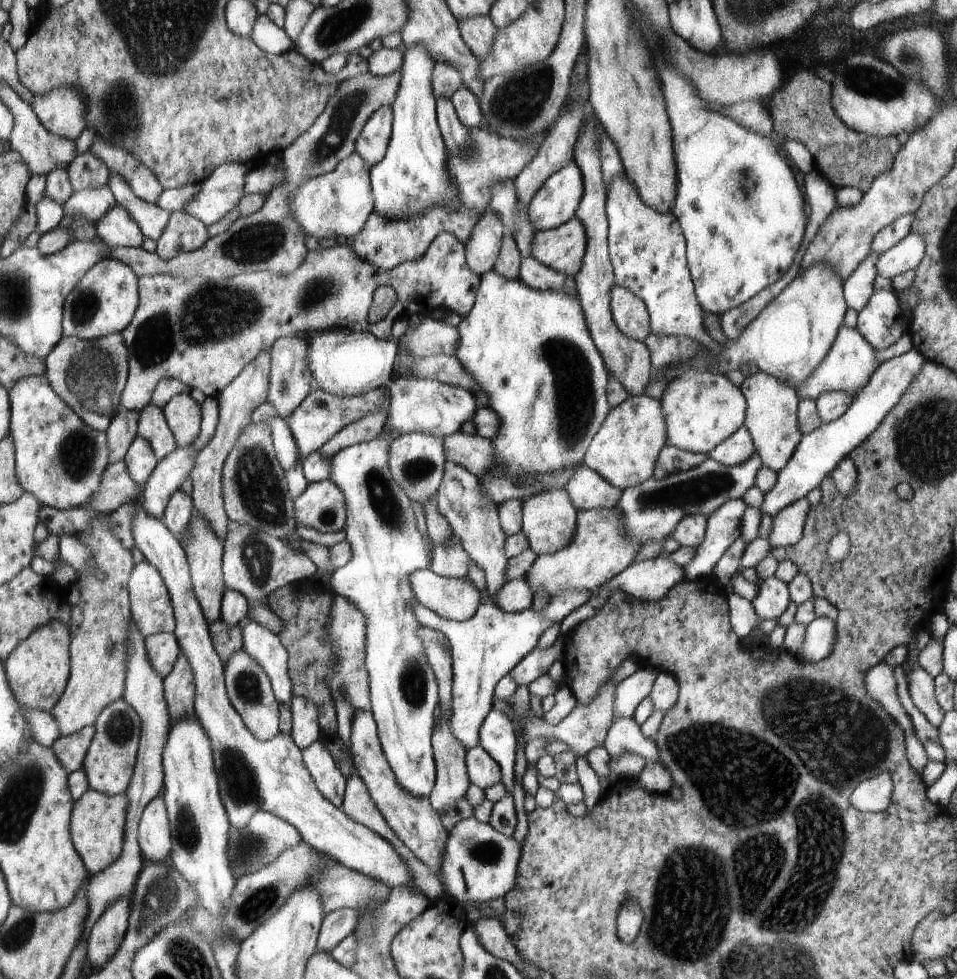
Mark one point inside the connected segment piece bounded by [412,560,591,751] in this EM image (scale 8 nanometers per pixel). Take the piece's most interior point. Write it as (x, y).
(484, 648)

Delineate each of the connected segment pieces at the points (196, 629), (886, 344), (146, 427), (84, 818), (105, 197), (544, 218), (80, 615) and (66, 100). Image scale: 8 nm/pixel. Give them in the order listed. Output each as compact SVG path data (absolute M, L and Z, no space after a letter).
M140 501L136 503L132 520L132 538L133 546L142 552L144 560L156 567L168 589L176 619L174 636L194 674L194 712L212 744L220 798L231 826L240 830L256 812L265 811L292 824L308 846L336 858L346 868L387 885L417 888L404 860L398 858L398 852L390 846L390 842L374 830L348 818L341 808L332 806L318 792L310 772L304 766L302 750L294 744L292 737L278 733L272 740L262 742L246 728L226 694L224 665L212 646L209 624L194 594L190 567L181 541L162 521L146 514Z
M878 289L858 313L857 329L874 350L886 350L904 336L902 319L895 292Z
M152 403L143 408L140 411L137 430L137 436L148 442L156 460L166 458L177 447L162 410L163 408L158 408Z
M89 789L77 801L74 801L70 816L70 834L72 844L80 855L90 876L100 874L114 864L122 854L122 838L126 828L126 793L107 795Z
M109 186L102 188L86 188L72 195L68 202L62 205L62 214L66 216L80 216L84 218L88 224L96 226L100 222L100 218L116 206L114 195Z
M574 160L555 172L536 191L528 216L537 231L550 230L572 220L584 194L584 178Z
M104 513L96 516L90 522L90 528L84 534L77 536L77 538L90 550L90 556L94 560L94 570L100 572L101 576L94 576L94 572L90 570L90 572L82 574L80 580L77 580L78 584L80 584L80 600L71 609L69 679L62 696L60 696L58 702L51 710L54 718L56 718L56 722L58 722L60 737L67 737L84 727L95 725L100 712L108 704L123 698L124 680L126 678L126 644L124 644L124 638L126 638L127 622L131 618L131 604L127 582L135 566L134 558L130 554L131 550L126 550L124 544L112 534Z
M70 86L54 88L50 92L43 92L42 96L32 95L30 106L38 122L60 138L76 140L85 129L84 118L88 114L86 96Z

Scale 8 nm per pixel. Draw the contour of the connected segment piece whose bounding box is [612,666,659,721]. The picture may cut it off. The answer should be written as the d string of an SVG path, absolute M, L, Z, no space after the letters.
M641 667L638 672L618 684L616 696L614 696L614 718L612 721L616 720L618 716L632 717L638 703L649 696L652 686L658 678L658 673L654 668Z

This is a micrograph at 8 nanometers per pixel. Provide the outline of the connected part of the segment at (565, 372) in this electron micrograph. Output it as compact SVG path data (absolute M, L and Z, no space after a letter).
M491 270L482 274L480 277L480 286L476 293L476 300L472 310L462 319L462 322L456 326L458 330L458 348L454 358L458 358L458 362L464 366L464 370L474 378L474 382L478 384L478 388L486 394L488 398L488 408L492 412L498 414L500 418L500 430L498 436L494 440L490 440L492 450L494 450L494 460L492 460L492 468L480 476L480 484L482 484L482 492L496 504L497 507L502 506L506 500L521 500L525 501L528 494L524 490L534 490L526 484L532 484L532 476L536 474L536 478L544 476L544 474L552 474L564 468L572 468L572 466L583 466L583 460L586 456L586 451L592 442L592 438L596 436L598 430L602 426L604 420L608 416L611 406L606 398L606 387L608 384L608 371L604 364L603 358L600 356L598 349L594 346L594 341L588 332L584 312L580 305L579 298L574 298L566 292L556 292L556 290L536 290L532 287L526 286L520 279L508 280L496 272Z

